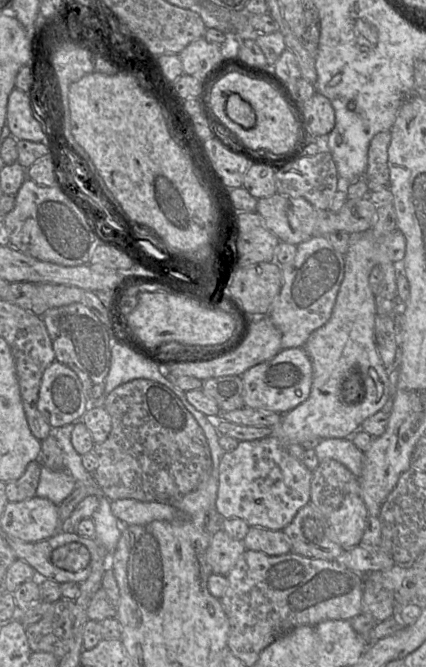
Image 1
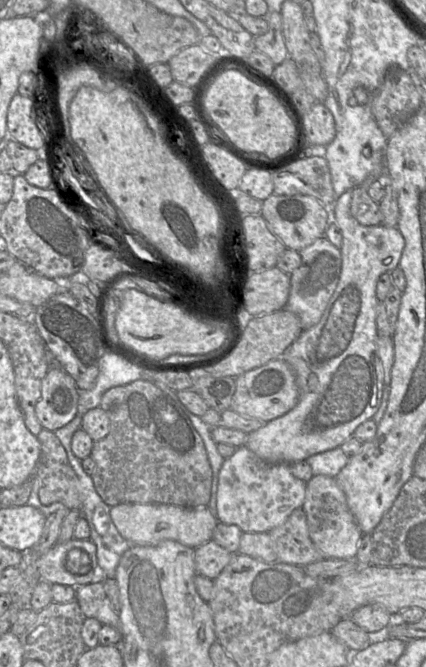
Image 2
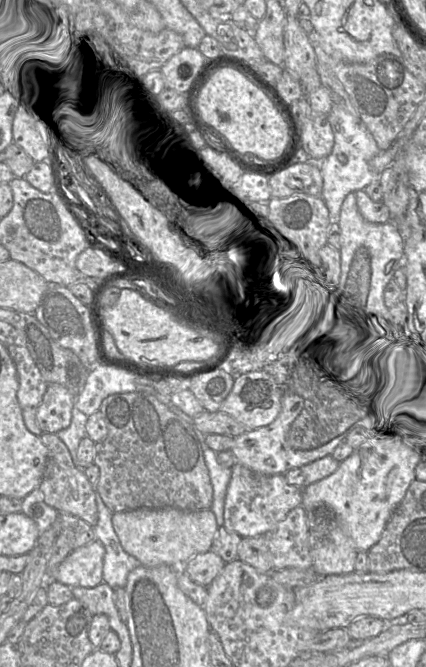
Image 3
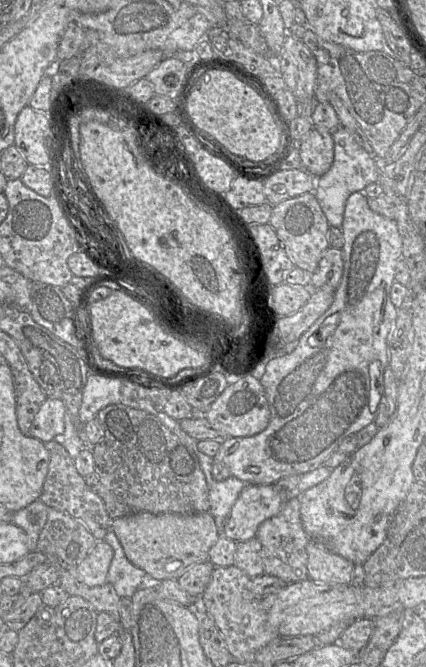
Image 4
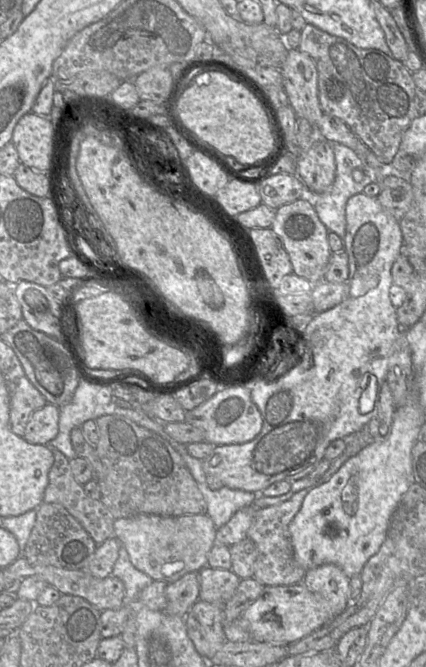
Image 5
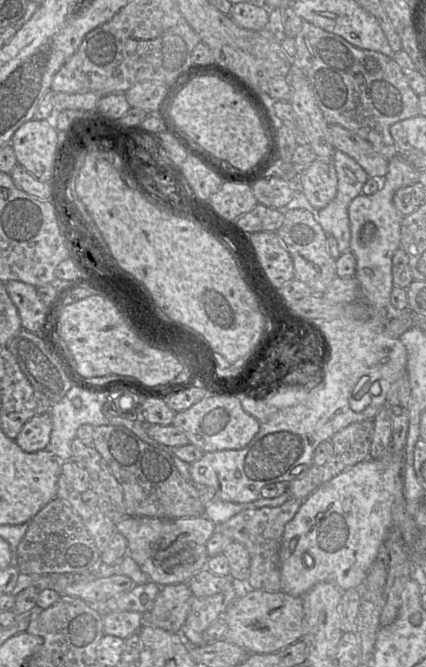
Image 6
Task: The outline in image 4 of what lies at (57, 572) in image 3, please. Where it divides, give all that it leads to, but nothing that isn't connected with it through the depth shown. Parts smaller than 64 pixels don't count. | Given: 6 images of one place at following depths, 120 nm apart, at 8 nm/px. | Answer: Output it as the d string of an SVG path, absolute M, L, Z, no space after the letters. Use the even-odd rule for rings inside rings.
M97 541L87 556L74 568L75 578L89 587L107 583L112 558L112 547L105 541Z

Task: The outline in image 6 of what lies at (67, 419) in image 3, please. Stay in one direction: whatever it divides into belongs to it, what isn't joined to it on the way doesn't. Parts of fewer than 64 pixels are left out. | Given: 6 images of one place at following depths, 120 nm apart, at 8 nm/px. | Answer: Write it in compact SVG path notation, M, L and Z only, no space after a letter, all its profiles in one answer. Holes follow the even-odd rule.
M48 411L35 415L24 423L14 440L24 452L32 453L46 449L51 431L52 418Z

